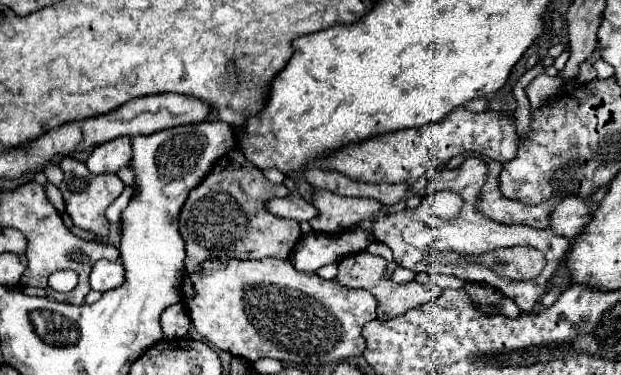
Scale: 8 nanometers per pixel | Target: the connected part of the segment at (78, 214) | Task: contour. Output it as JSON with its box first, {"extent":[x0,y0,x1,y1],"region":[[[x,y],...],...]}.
{"extent":[60,157,124,239],"region":[[[64,157],[60,161],[60,167],[64,171],[64,181],[60,183],[60,191],[64,195],[66,211],[72,217],[72,223],[84,231],[96,233],[98,239],[106,239],[110,235],[110,221],[106,219],[106,209],[114,199],[120,197],[120,193],[124,191],[124,183],[114,173],[92,175],[86,169],[86,165],[76,161],[74,157]]]}

